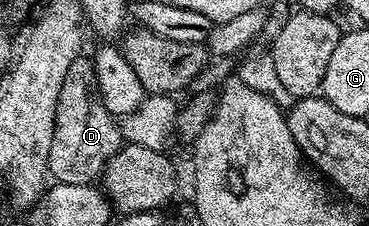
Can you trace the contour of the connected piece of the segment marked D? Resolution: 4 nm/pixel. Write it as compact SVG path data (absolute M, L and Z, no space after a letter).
M80 57L71 65L58 97L54 140L51 142L48 174L58 183L79 185L102 178L105 165L123 146L118 120L107 110L93 78L93 60Z

